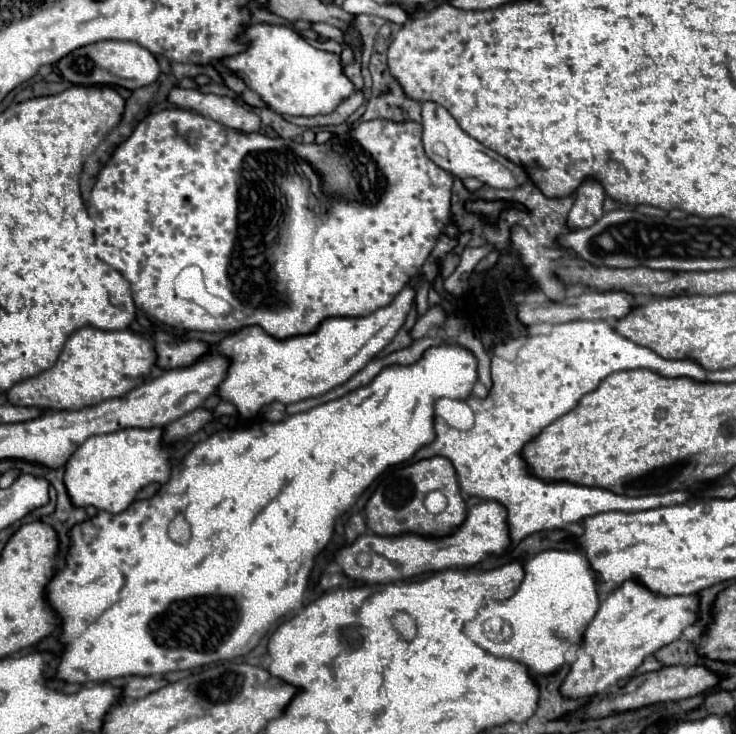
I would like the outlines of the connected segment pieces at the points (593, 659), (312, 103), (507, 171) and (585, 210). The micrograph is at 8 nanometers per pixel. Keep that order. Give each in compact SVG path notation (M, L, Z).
M628 580L614 592L610 592L602 602L582 634L582 644L578 646L578 658L570 666L568 676L560 686L564 698L586 698L592 694L602 694L610 686L628 678L646 656L654 654L658 648L678 640L688 624L694 624L698 616L698 596L652 596L642 584Z
M256 24L246 28L246 32L238 36L238 40L246 44L246 50L222 58L222 64L234 76L242 78L250 90L260 94L266 106L278 114L330 114L342 100L346 100L354 92L352 82L342 74L338 56L312 48L288 26Z
M424 102L422 104L422 144L424 144L424 152L426 156L440 168L444 168L446 172L466 180L466 178L478 178L484 184L492 186L492 188L516 188L520 184L524 184L528 180L524 168L512 164L510 160L502 158L500 154L496 154L494 150L482 146L478 140L474 140L472 136L468 136L458 122L450 116L450 112L446 108L442 108L440 104L434 102Z
M586 180L576 190L576 200L574 200L574 206L568 214L566 226L572 230L590 228L590 224L594 224L602 218L602 202L604 202L602 186L598 182Z

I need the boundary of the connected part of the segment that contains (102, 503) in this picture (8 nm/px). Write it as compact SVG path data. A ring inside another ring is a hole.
M126 428L112 434L90 436L66 462L64 484L72 502L76 506L94 506L118 514L134 502L136 492L146 484L164 484L166 476L170 476L170 460L168 450L162 452L162 448L158 448L158 432L162 432L162 428Z

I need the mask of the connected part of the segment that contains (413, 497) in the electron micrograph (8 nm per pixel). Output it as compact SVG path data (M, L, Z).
M434 456L408 466L392 466L382 472L376 480L374 494L364 506L364 514L368 528L380 536L398 536L406 532L446 536L466 518L466 504L460 496L454 466L444 456Z

